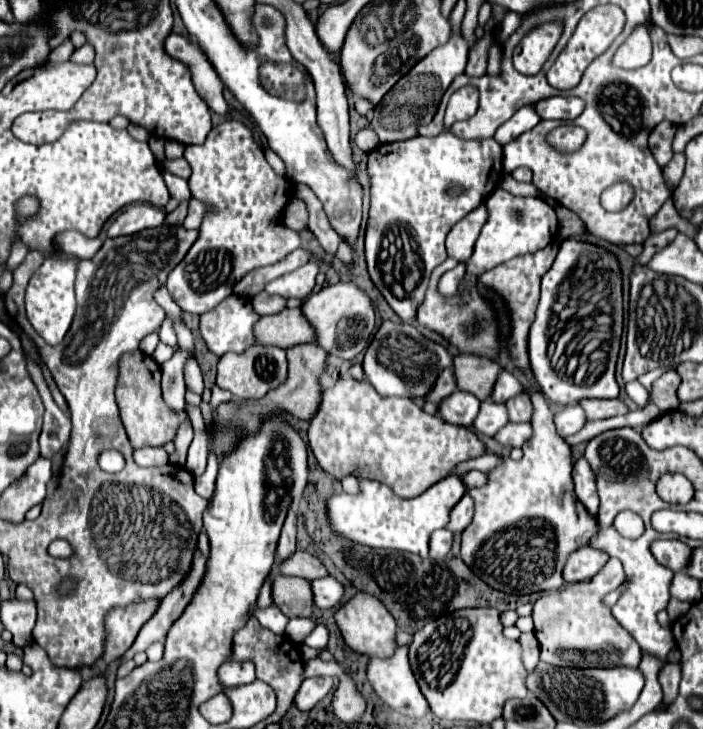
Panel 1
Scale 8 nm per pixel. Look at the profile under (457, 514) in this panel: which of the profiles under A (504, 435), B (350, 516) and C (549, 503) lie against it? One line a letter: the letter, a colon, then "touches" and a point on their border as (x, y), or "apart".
A: apart
B: touches (453, 508)
C: touches (473, 510)

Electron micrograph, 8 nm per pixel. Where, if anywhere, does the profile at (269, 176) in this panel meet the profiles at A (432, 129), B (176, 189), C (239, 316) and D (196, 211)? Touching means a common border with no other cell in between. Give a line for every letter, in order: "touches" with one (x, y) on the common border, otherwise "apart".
A: apart
B: touches (188, 187)
C: touches (217, 306)
D: touches (206, 206)

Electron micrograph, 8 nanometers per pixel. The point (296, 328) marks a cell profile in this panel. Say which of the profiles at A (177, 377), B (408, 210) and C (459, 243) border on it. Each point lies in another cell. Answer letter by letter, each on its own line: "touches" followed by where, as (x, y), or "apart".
A: apart
B: apart
C: apart

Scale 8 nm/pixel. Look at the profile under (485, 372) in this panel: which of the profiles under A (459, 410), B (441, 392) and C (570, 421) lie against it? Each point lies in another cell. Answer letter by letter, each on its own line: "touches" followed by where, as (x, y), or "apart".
A: touches (470, 393)
B: touches (455, 377)
C: apart

